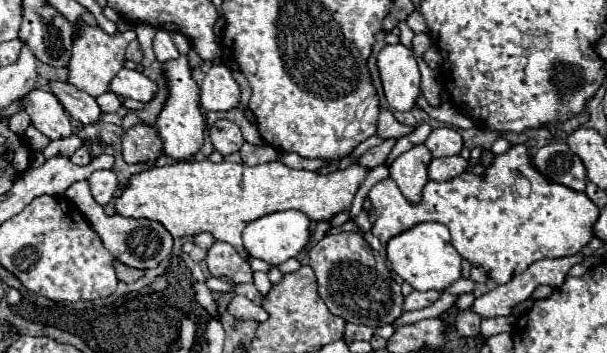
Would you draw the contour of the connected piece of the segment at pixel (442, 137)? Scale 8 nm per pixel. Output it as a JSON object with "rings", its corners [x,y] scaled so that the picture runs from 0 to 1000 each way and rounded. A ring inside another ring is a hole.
{"rings":[[[727,360],[710,371],[710,382],[700,394],[700,416],[713,433],[713,445],[756,439],[763,416],[763,394],[746,360]]]}

